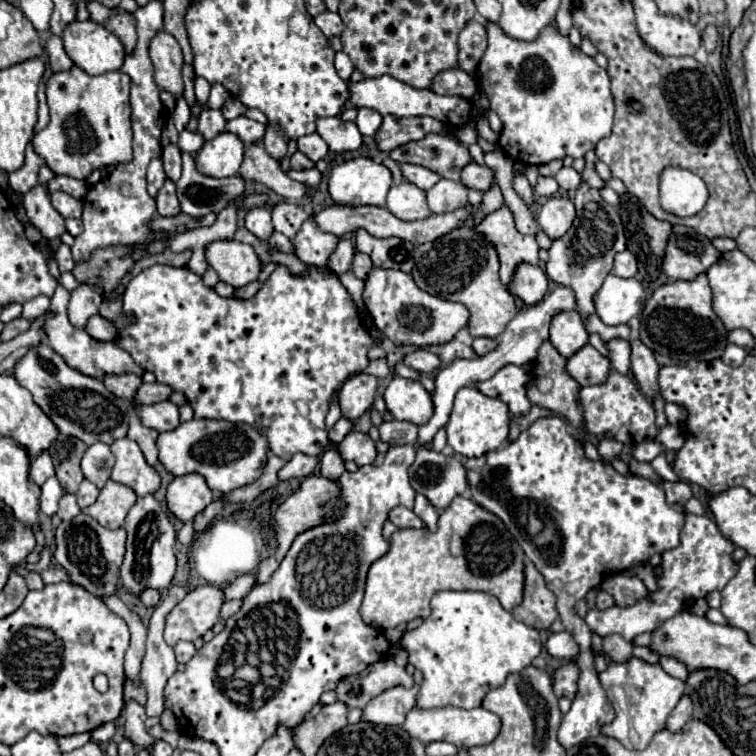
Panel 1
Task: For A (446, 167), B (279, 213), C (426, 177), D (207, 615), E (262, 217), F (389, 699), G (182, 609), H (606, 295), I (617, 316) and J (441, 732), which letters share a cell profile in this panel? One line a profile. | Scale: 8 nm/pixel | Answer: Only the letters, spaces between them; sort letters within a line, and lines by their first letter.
A
B
C
D G
E
F
H I
J

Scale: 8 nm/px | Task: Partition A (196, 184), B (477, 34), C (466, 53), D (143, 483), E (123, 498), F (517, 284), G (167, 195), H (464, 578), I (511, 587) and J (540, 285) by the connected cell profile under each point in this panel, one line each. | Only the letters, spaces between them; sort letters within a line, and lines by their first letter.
A
B C
D
E
F J
G
H I

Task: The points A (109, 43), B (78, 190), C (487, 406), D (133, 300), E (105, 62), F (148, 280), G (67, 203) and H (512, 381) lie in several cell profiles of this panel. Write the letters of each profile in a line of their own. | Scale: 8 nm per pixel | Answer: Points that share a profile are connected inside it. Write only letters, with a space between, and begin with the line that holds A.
A E
B
C
D F
G
H

